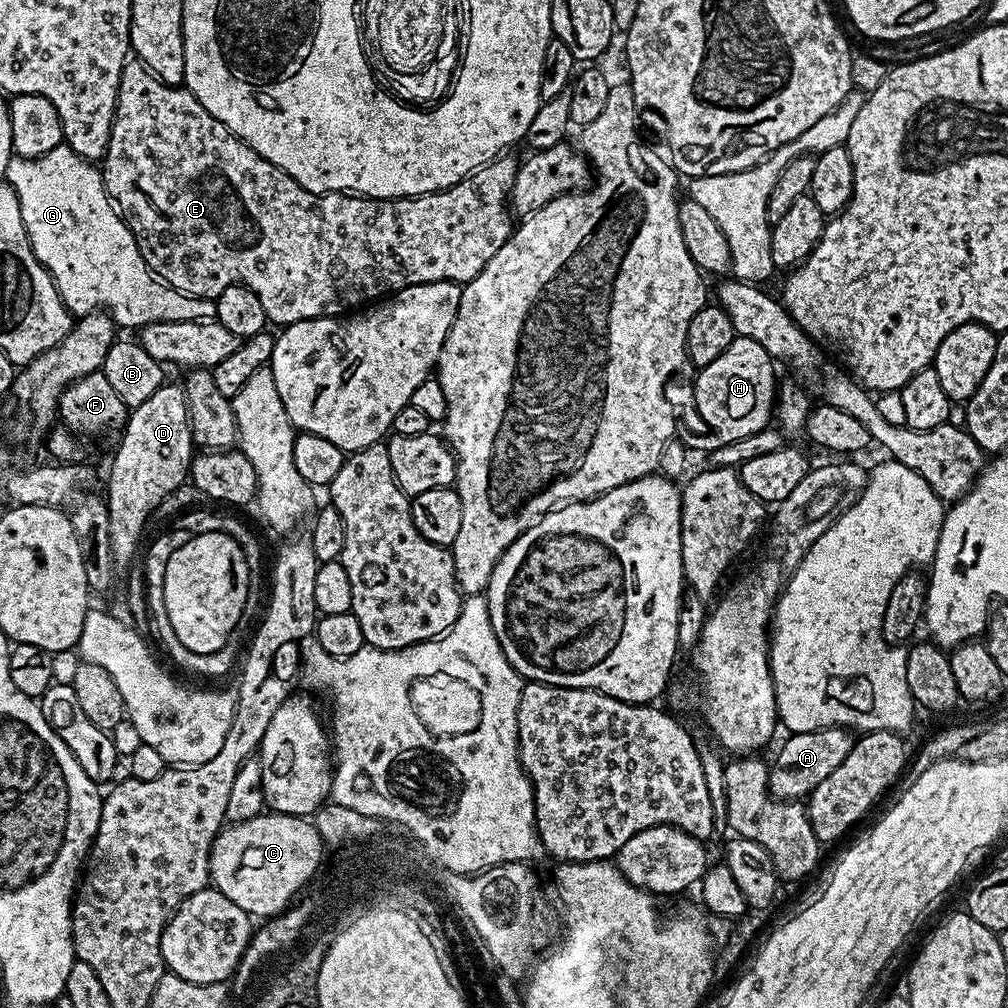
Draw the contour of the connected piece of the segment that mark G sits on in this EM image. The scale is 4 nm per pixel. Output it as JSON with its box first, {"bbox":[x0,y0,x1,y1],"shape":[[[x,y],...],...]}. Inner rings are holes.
{"bbox":[6,142,215,330],"shape":[[[62,142],[38,158],[28,160],[25,156],[16,156],[10,162],[6,180],[18,194],[22,222],[26,226],[36,261],[50,274],[61,302],[68,307],[73,317],[103,310],[112,317],[113,325],[133,330],[145,328],[154,322],[211,320],[215,317],[215,300],[185,296],[152,275],[134,242],[134,234],[130,234],[126,222],[122,222],[106,194],[101,169],[74,154],[67,144]]]}

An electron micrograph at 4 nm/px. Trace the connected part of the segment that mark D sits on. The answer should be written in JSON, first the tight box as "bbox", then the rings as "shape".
{"bbox":[106,383,194,566],"shape":[[[179,383],[161,384],[142,406],[129,411],[118,439],[120,445],[112,456],[112,469],[108,472],[106,503],[110,518],[110,550],[116,564],[123,566],[131,562],[140,544],[144,523],[151,518],[152,511],[189,479],[194,445],[183,387]]]}

